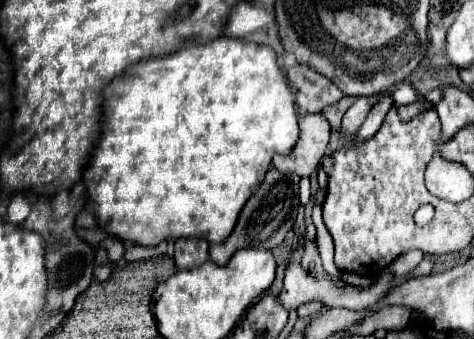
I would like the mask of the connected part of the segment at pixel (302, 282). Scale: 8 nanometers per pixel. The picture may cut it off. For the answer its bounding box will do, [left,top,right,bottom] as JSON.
[278,262,392,310]

